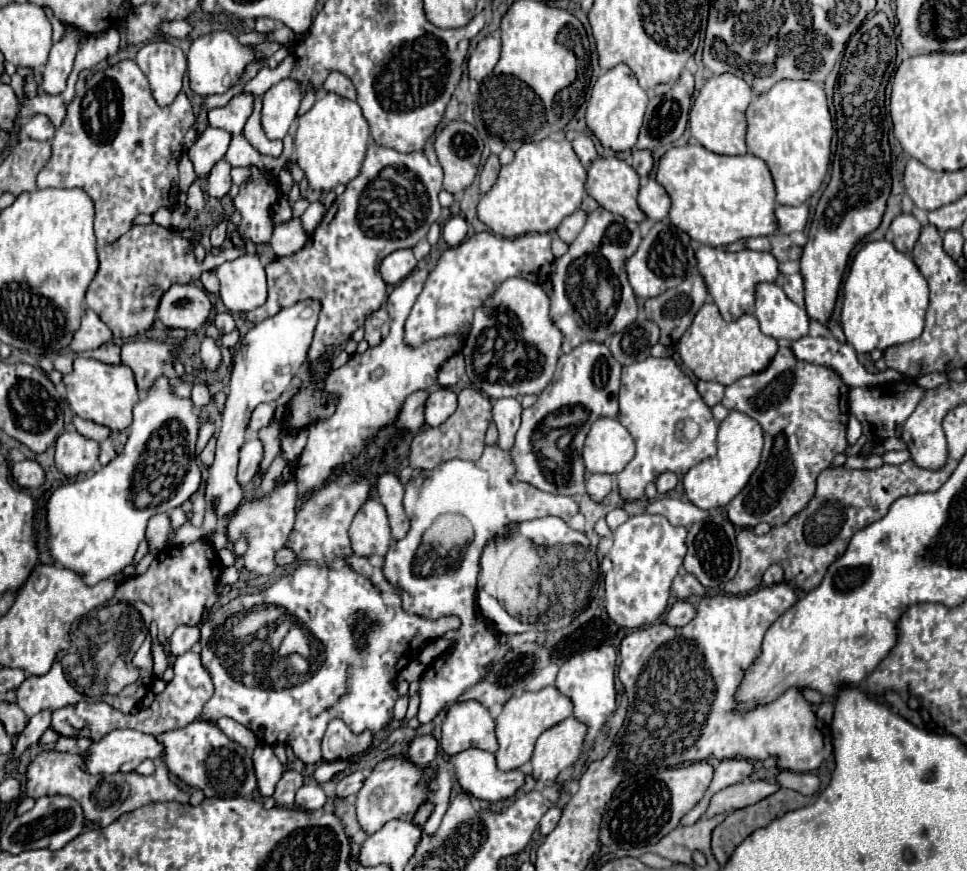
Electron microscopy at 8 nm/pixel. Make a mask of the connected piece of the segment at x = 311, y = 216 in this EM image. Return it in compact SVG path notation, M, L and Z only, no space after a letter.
M312 202L312 204L306 208L306 212L300 216L300 222L302 222L302 228L304 228L306 236L310 236L310 234L316 230L316 226L320 224L320 220L322 220L324 214L326 214L326 208L324 208L324 204L320 204L320 202Z

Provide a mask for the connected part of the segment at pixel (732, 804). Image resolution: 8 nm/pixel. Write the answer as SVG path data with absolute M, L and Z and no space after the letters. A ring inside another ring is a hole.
M766 780L734 784L734 786L718 792L718 794L714 794L710 808L706 812L706 818L712 818L712 816L722 814L722 812L742 810L746 806L752 806L752 804L768 798L770 794L774 794L778 788L780 786L776 782L766 782Z

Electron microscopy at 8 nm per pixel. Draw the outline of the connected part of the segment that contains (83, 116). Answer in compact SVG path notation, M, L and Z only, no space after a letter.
M122 60L106 70L86 78L84 86L68 106L62 126L52 138L52 156L38 172L38 188L82 188L94 202L96 210L96 238L98 248L112 244L124 236L138 214L154 214L160 208L172 208L178 202L178 160L182 156L182 142L188 128L194 126L194 112L184 92L176 100L160 108L150 94L148 80L134 60Z

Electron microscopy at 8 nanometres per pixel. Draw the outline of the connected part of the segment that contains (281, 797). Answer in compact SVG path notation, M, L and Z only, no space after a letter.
M286 770L284 776L280 778L280 782L276 784L276 792L274 792L274 800L278 806L292 806L294 804L294 794L296 790L302 786L302 776L294 770Z

